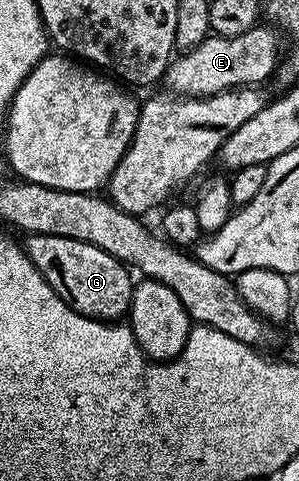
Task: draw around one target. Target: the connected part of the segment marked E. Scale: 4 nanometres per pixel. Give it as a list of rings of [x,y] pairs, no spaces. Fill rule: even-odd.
[[[258,26],[238,36],[211,34],[190,52],[180,53],[170,60],[165,69],[163,84],[170,88],[166,88],[170,93],[185,98],[214,96],[226,92],[228,88],[264,85],[264,80],[276,73],[279,63],[276,35],[278,33],[269,26]]]

